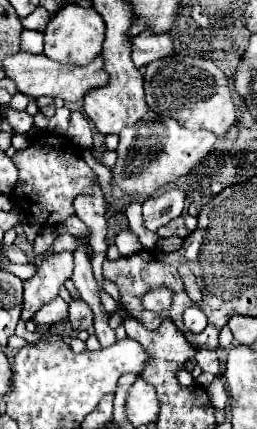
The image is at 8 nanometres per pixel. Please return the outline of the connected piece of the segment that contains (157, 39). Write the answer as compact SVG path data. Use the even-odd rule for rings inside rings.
M141 32L131 40L131 58L139 70L149 62L171 54L173 54L173 36L169 34Z

